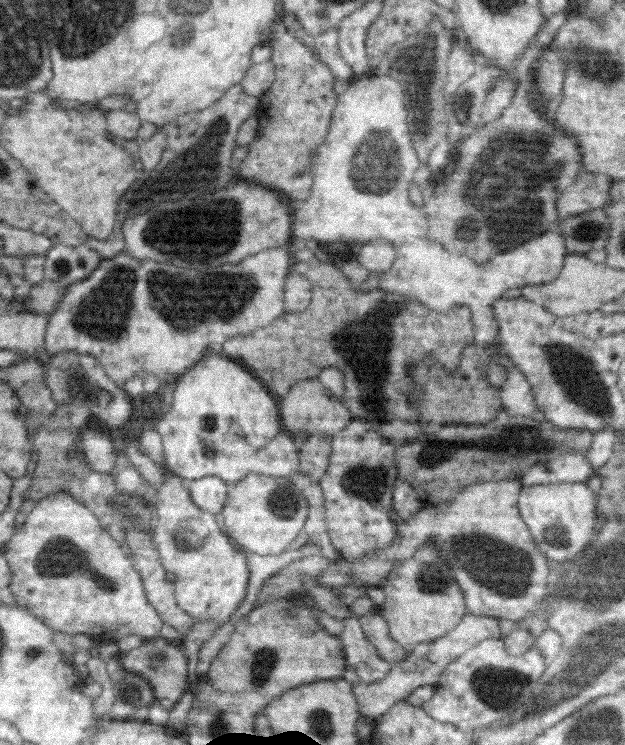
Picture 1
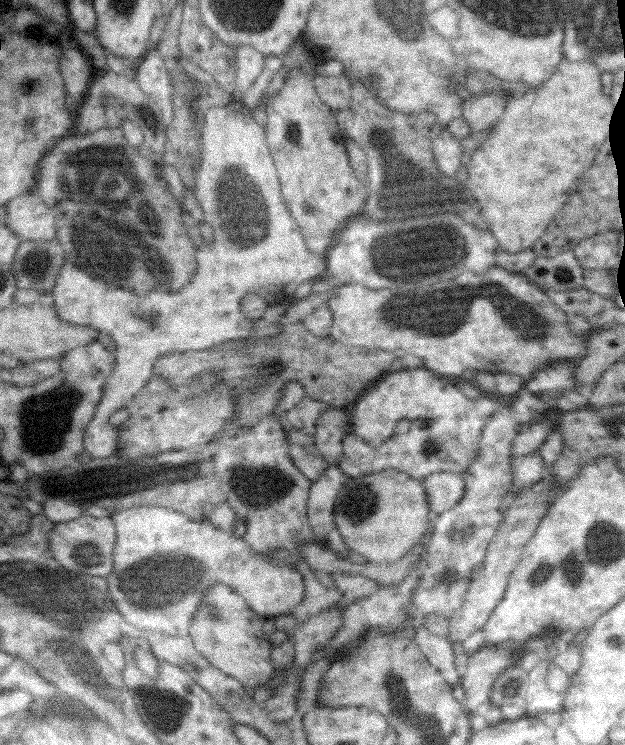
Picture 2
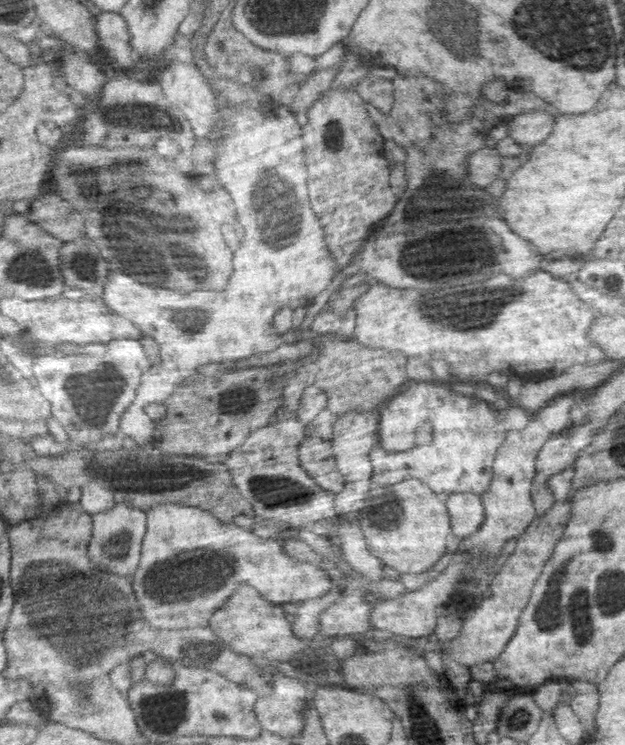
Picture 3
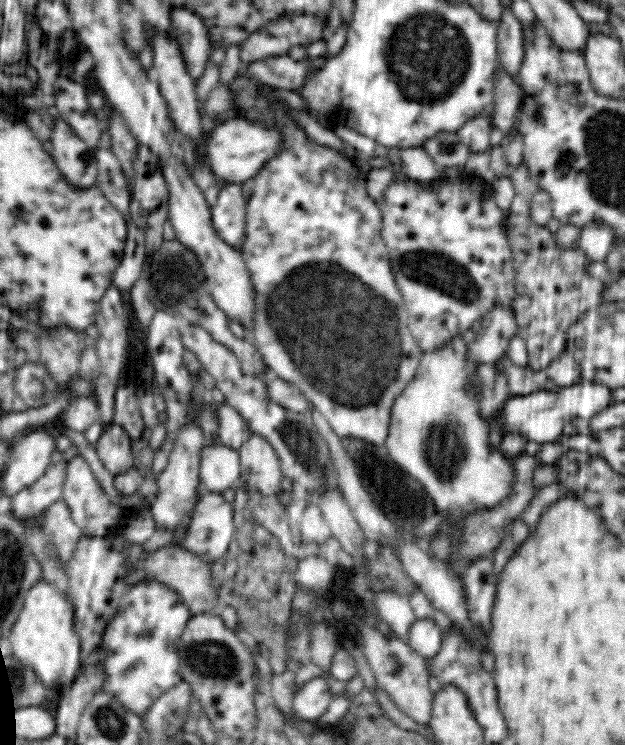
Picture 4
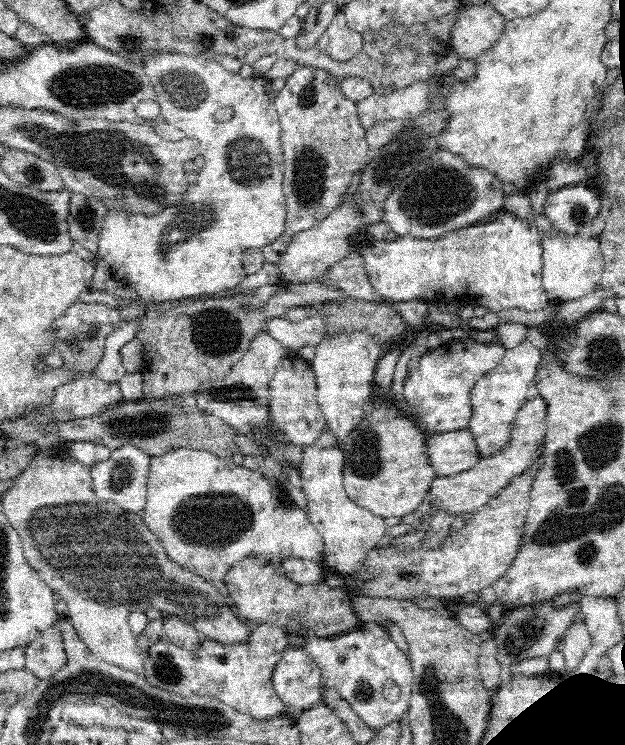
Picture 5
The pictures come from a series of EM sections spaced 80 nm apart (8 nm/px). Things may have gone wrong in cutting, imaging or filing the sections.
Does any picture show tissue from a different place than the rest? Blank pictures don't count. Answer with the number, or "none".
4

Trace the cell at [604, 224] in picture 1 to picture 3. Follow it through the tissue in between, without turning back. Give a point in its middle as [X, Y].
[84, 267]

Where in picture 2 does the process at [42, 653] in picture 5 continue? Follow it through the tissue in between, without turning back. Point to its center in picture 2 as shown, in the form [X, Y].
[8, 703]

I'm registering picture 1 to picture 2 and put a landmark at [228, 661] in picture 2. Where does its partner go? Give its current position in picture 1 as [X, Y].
[424, 627]

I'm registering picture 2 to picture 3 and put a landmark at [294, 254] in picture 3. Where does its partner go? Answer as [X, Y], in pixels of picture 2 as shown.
[264, 255]

